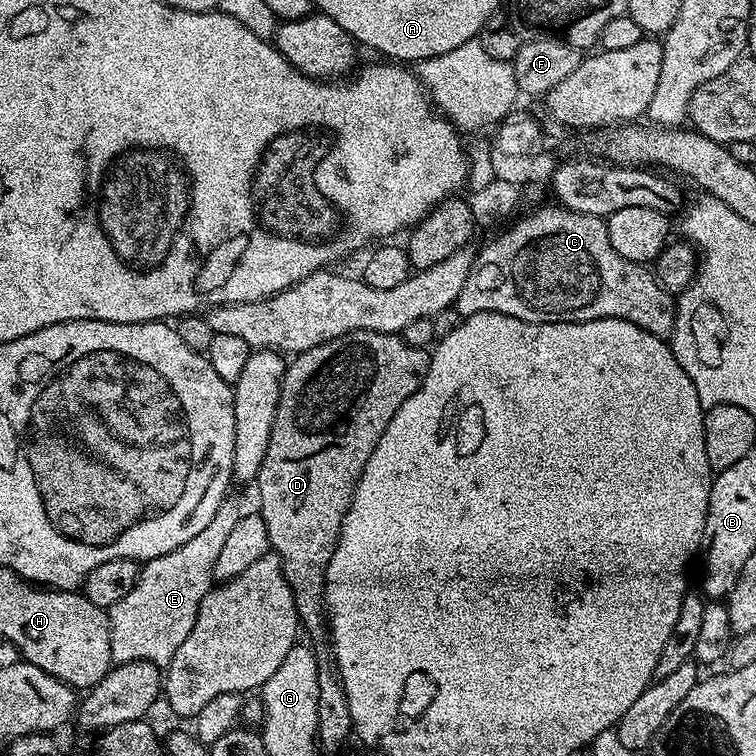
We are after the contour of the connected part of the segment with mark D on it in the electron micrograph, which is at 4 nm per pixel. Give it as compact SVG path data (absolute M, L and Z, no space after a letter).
M358 330L293 355L285 367L278 410L270 430L270 446L266 446L266 458L262 458L254 489L260 495L258 511L266 522L271 551L284 564L286 582L294 594L296 616L300 619L303 631L308 631L307 639L313 645L323 640L325 643L326 640L326 566L330 558L334 558L342 522L350 510L350 502L362 478L362 470L366 462L370 462L370 454L374 454L378 438L386 434L390 418L398 414L398 406L402 406L402 402L406 402L406 398L410 398L410 394L422 386L422 378L426 378L431 361L428 348L410 346L403 335Z

